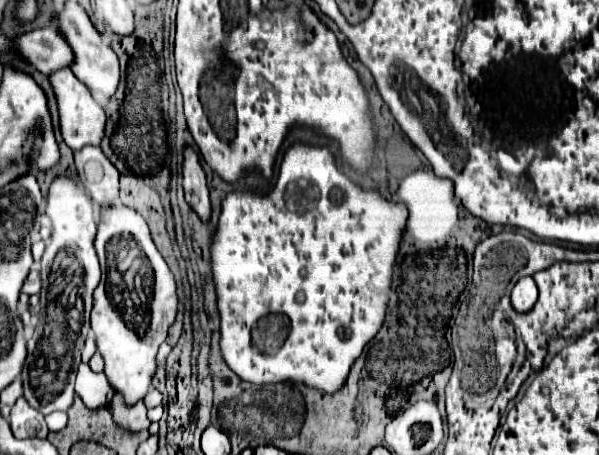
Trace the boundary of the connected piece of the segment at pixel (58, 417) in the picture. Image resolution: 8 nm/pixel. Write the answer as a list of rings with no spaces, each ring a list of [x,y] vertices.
[[[52,412],[52,414],[46,416],[46,424],[48,424],[48,428],[52,432],[58,432],[60,428],[64,428],[66,426],[66,420],[68,420],[66,412]]]

